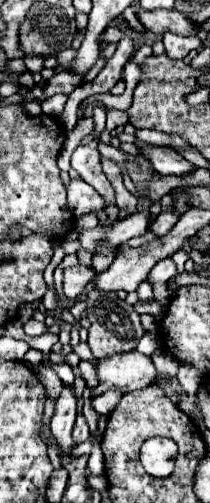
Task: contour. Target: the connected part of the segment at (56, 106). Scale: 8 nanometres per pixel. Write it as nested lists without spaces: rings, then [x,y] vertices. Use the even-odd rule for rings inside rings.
[[[54,95],[54,97],[48,97],[48,99],[42,103],[42,111],[44,111],[46,115],[60,115],[64,103],[66,103],[66,95]]]

